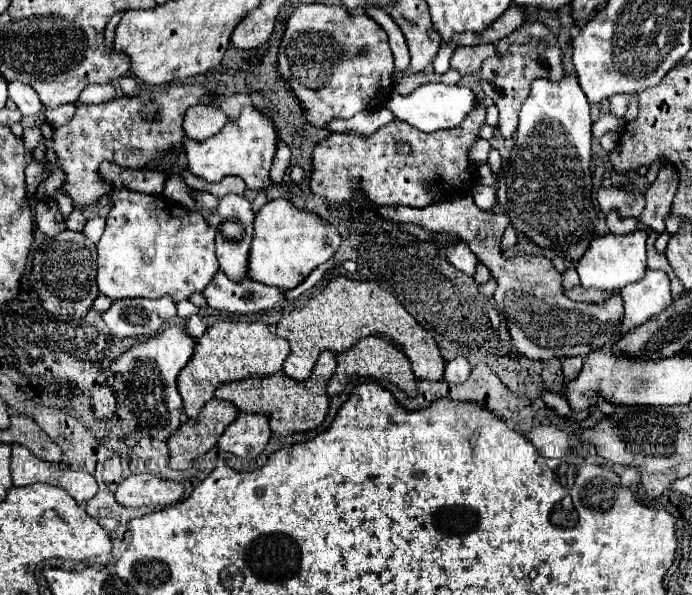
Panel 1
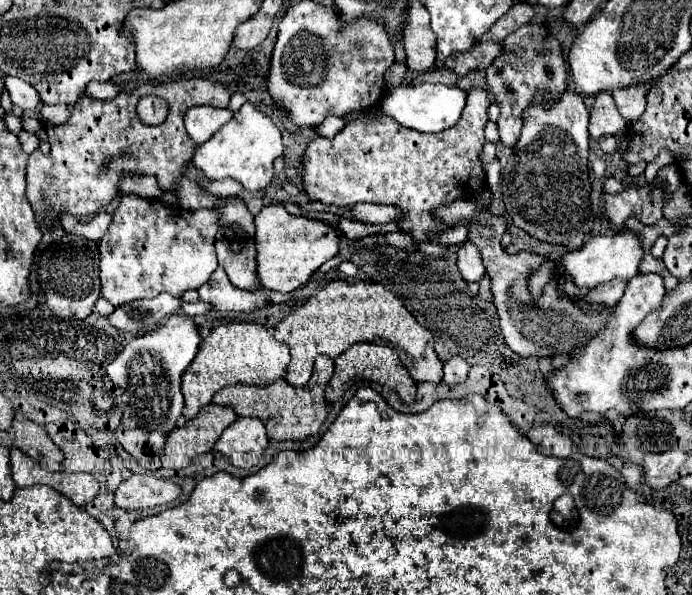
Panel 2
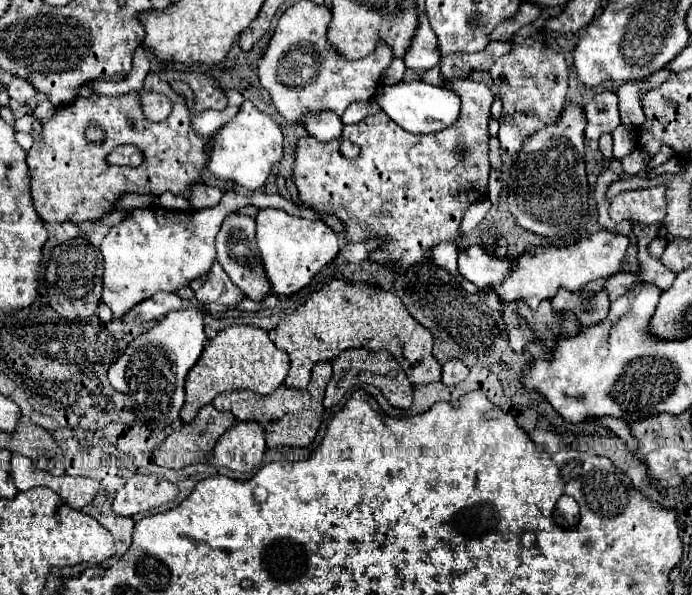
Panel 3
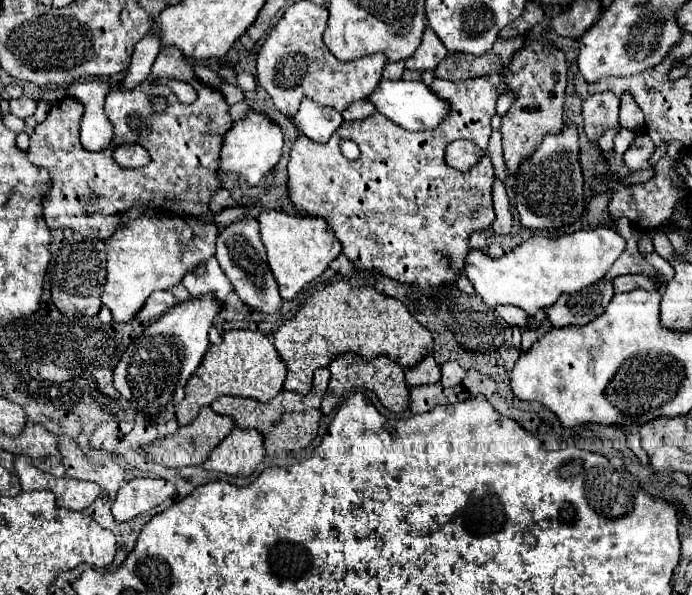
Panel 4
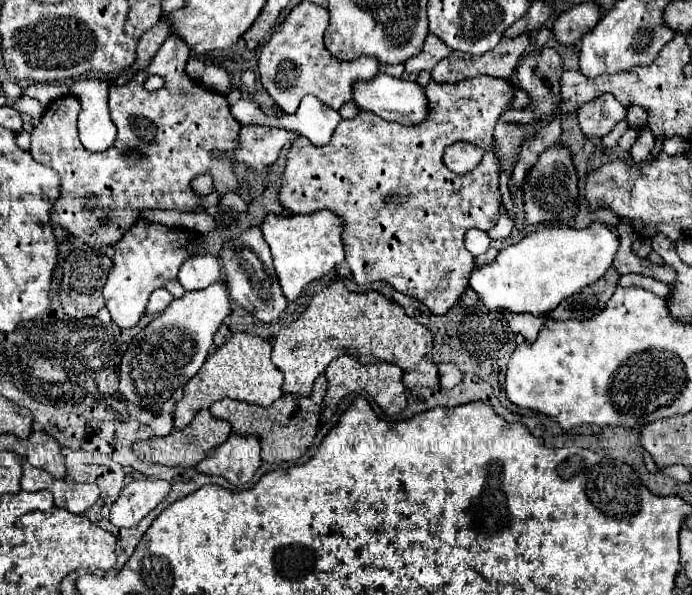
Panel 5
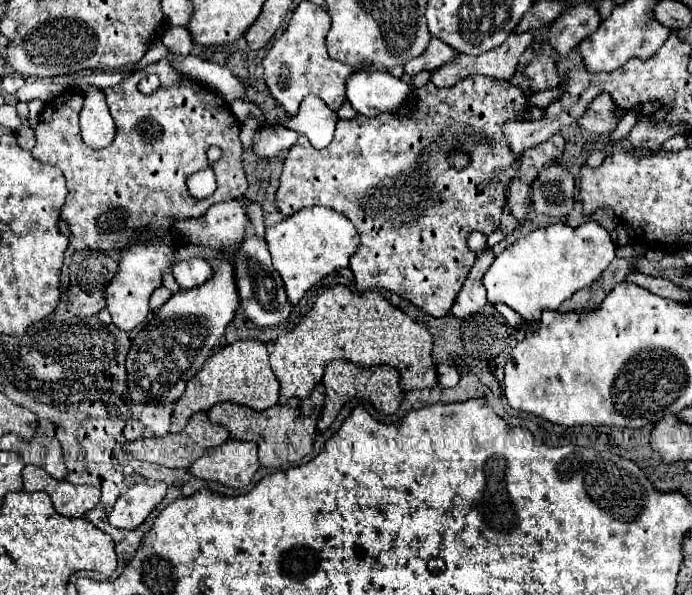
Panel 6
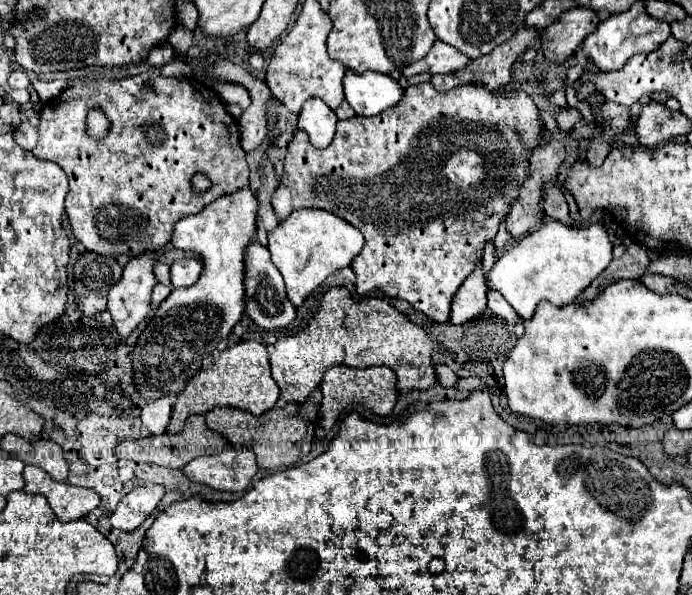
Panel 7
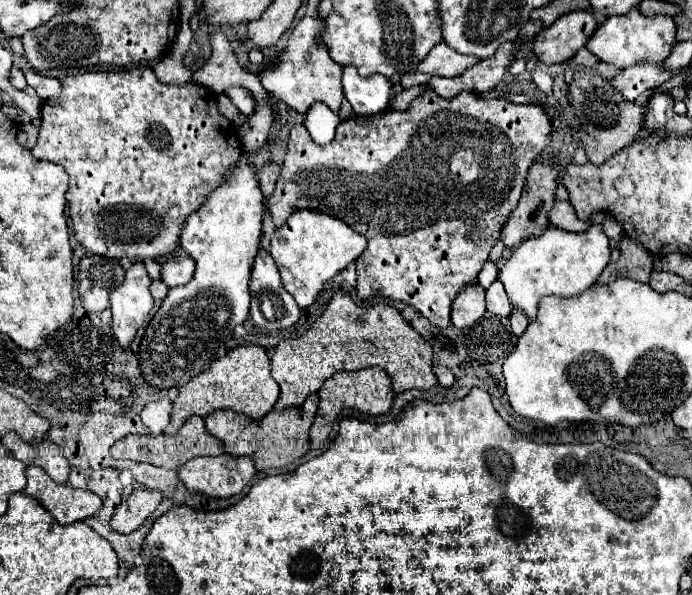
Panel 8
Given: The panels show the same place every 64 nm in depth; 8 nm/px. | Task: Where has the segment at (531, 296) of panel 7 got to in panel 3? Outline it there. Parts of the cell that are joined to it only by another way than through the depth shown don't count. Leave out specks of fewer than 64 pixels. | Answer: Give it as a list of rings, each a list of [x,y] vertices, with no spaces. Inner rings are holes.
[[[600,228],[594,234],[578,238],[578,242],[570,246],[534,246],[514,258],[494,258],[482,246],[468,246],[458,256],[458,270],[466,280],[476,284],[480,292],[492,290],[502,302],[522,300],[536,310],[542,300],[554,298],[560,288],[576,292],[592,280],[618,274],[628,244],[630,240],[626,236]]]

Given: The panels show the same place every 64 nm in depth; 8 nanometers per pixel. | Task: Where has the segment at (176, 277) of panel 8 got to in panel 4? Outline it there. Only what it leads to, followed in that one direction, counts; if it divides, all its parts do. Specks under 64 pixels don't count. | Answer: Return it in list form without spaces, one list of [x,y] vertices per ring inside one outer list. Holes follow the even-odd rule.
[[[214,256],[208,258],[208,262],[196,266],[196,270],[184,274],[182,284],[192,296],[204,296],[208,292],[216,292],[220,302],[226,302],[228,294],[232,292],[232,284],[220,270]]]

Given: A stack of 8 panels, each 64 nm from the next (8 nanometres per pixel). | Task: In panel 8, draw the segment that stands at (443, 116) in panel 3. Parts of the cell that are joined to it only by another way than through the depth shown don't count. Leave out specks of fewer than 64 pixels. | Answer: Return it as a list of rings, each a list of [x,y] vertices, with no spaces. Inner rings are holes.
[[[354,66],[344,68],[342,88],[356,116],[374,116],[384,112],[392,94],[392,84],[384,76],[374,74],[370,78],[362,78]]]

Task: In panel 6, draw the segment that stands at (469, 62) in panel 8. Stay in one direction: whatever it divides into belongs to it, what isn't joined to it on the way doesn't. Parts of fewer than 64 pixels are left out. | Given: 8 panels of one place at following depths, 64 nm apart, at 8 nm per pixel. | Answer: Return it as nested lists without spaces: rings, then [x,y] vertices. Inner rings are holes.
[[[432,38],[428,50],[420,56],[420,58],[412,58],[406,66],[404,66],[404,72],[406,74],[418,74],[422,70],[428,70],[428,72],[434,72],[438,68],[442,68],[446,62],[452,62],[454,58],[458,58],[460,52],[452,50],[452,46],[448,46],[446,42],[440,42],[436,38]]]

